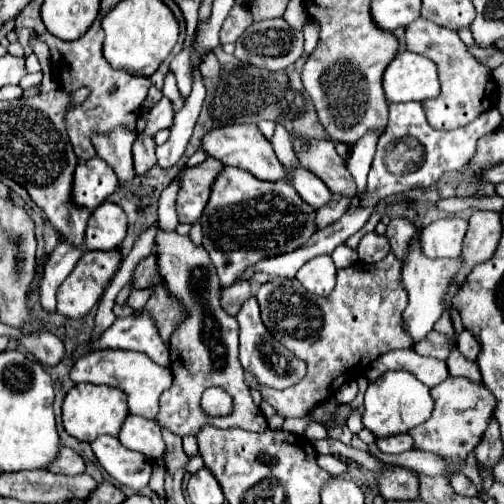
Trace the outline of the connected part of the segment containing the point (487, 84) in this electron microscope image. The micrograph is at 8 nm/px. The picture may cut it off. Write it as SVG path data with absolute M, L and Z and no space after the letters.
M416 18L414 22L406 26L406 48L410 52L428 56L438 66L442 92L438 98L422 102L430 126L438 130L452 130L456 126L464 126L472 122L472 118L480 116L484 110L496 104L498 84L492 78L492 70L484 70L484 66L480 66L476 58L468 56L468 48L460 40L456 30L436 26L434 22L428 22L426 18Z

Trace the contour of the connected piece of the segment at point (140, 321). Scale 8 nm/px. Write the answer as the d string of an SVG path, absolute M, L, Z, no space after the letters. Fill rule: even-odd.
M132 314L128 318L118 318L108 330L104 330L96 340L90 342L88 350L102 348L120 348L120 350L138 350L148 354L160 366L170 364L168 348L162 338L156 336L156 324L146 318L146 314Z

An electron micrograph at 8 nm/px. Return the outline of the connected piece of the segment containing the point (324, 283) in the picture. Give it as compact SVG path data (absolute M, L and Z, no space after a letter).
M316 256L308 260L296 274L300 284L318 296L328 296L336 284L336 266L330 256Z

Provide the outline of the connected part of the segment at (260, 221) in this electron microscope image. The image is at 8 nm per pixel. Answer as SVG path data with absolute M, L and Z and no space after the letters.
M226 166L224 174L216 178L216 186L212 186L212 196L200 224L204 248L218 270L220 282L222 286L230 286L238 282L248 266L304 246L316 232L316 210L302 202L296 190L284 180L264 182L246 170Z

